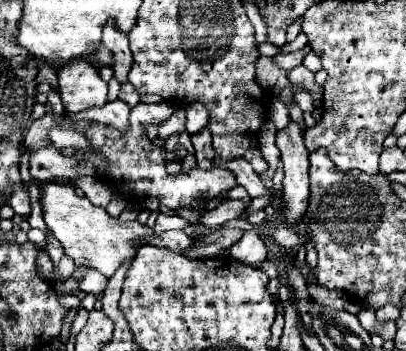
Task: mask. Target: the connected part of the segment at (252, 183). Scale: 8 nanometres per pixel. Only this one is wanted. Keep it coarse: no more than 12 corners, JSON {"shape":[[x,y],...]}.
{"shape":[[235,160],[227,168],[251,198],[271,192],[249,162]]}

